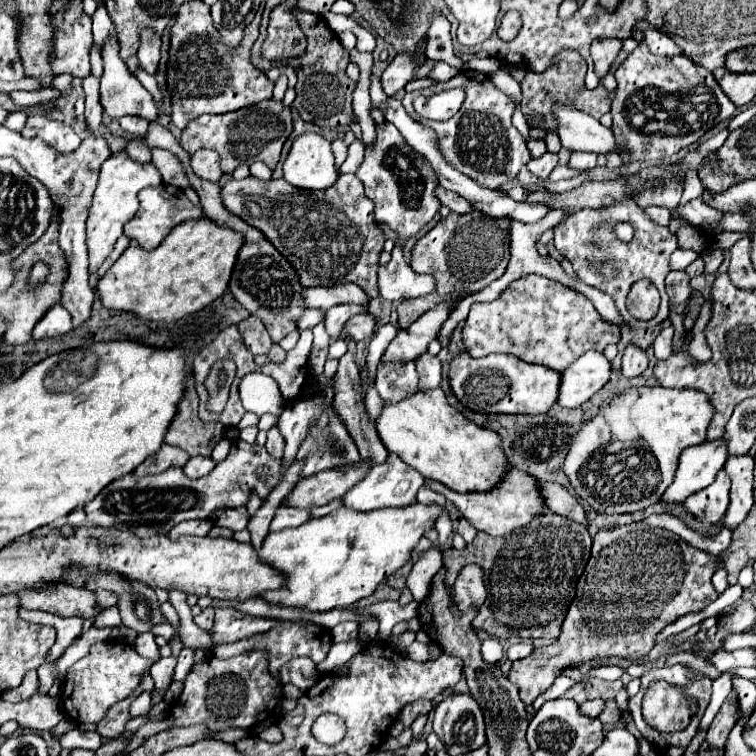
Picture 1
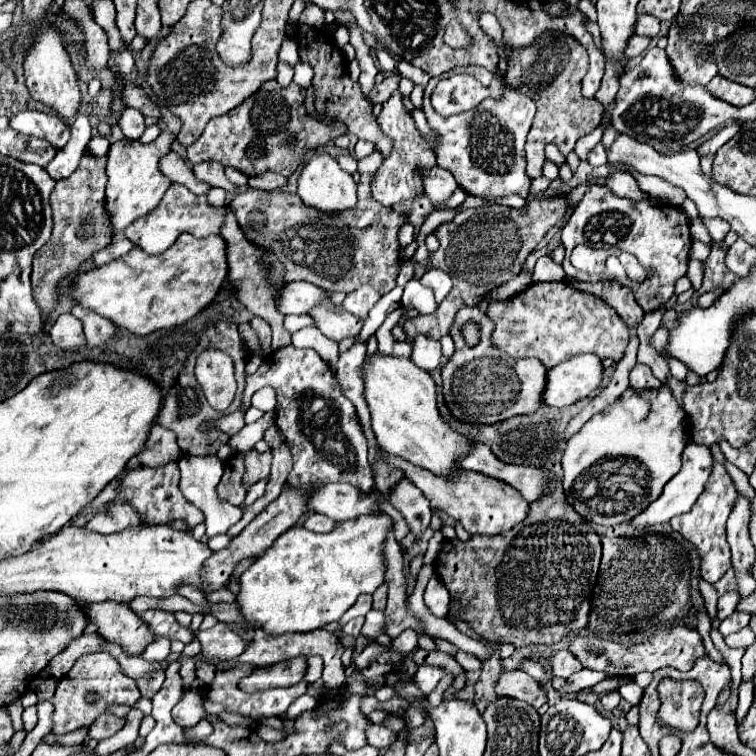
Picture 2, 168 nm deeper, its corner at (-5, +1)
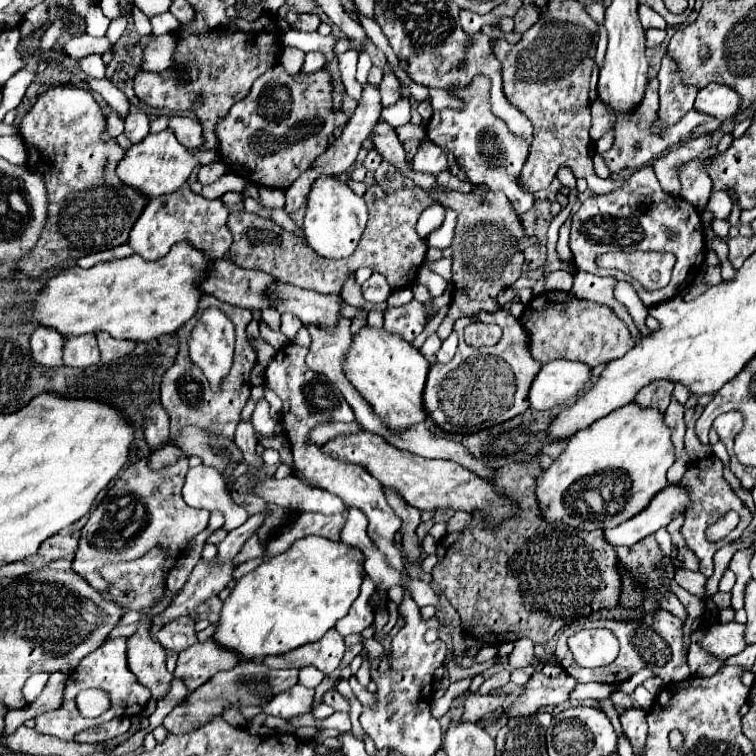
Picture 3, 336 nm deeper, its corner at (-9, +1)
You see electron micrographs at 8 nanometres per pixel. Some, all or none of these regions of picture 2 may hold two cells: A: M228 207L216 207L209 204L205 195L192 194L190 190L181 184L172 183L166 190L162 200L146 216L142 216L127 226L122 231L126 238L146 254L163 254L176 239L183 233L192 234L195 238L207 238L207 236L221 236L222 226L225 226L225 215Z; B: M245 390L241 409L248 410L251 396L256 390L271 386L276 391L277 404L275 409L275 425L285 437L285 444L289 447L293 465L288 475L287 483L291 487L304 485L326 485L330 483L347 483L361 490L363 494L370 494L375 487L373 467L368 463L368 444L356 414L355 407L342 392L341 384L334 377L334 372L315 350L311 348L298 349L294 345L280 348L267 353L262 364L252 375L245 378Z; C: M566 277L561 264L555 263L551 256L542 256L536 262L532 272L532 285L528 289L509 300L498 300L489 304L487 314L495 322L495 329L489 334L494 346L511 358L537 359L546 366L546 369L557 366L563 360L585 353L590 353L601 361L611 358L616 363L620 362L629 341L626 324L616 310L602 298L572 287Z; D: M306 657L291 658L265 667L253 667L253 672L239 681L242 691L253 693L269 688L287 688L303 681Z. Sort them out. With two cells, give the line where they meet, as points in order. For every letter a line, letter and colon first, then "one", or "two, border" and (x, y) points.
A: one
B: one
C: two, border (565, 280), (548, 281), (532, 283)
D: one

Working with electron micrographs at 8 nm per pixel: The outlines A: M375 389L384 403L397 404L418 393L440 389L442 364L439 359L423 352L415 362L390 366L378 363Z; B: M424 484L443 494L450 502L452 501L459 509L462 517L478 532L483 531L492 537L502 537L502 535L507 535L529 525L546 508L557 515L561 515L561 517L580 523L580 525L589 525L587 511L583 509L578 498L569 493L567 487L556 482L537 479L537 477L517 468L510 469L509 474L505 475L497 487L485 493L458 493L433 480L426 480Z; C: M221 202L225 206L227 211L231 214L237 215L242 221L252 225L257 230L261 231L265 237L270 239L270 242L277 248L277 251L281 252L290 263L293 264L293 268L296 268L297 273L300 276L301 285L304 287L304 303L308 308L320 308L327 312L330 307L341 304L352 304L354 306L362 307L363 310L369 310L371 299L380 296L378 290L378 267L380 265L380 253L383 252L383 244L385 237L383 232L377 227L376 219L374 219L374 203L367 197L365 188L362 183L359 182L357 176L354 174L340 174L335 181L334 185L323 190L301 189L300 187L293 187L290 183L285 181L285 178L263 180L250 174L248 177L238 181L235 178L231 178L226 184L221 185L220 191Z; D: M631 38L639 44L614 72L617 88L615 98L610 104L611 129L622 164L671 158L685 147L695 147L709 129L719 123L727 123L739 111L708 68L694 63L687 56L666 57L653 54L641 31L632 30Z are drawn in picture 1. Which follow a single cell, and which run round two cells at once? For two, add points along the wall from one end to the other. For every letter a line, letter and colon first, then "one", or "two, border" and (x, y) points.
A: two, border (415, 362), (415, 370), (418, 375), (418, 389)
B: two, border (540, 480), (540, 492), (547, 507)
C: two, border (304, 288), (350, 281), (355, 282), (371, 298)
D: one

